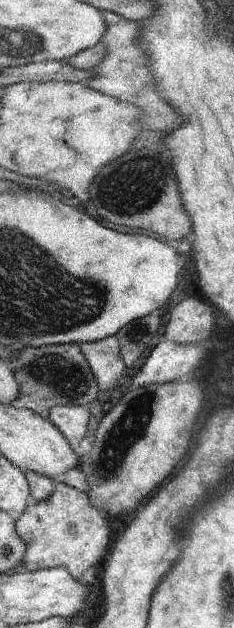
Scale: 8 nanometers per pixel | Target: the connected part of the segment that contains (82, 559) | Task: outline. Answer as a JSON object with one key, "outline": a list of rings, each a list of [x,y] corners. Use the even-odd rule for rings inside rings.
{"outline":[[[63,482],[56,485],[55,491],[52,493],[50,499],[42,502],[32,501],[32,504],[30,508],[26,510],[26,513],[23,513],[22,516],[16,520],[16,526],[18,535],[20,535],[22,540],[26,542],[26,556],[22,558],[24,570],[36,571],[52,567],[64,567],[78,581],[81,581],[80,576],[82,576],[82,574],[84,574],[84,572],[86,572],[90,566],[94,566],[94,564],[100,560],[100,556],[103,556],[104,558],[102,552],[104,552],[104,548],[106,548],[108,540],[111,540],[111,532],[108,530],[108,520],[104,520],[104,518],[100,516],[98,509],[90,502],[88,494],[84,491],[79,491],[74,487],[65,485]]]}

